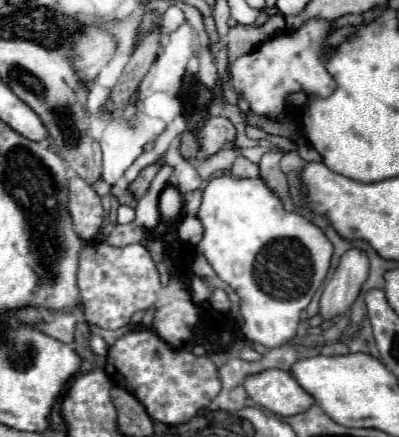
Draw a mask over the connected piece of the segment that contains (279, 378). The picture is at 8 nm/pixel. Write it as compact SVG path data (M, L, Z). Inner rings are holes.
M264 370L244 382L248 396L276 416L294 416L314 406L314 398L284 370Z

